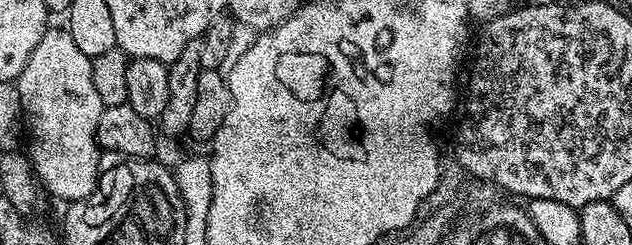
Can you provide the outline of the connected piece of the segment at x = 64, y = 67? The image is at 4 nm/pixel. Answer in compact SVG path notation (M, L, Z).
M50 27L36 43L36 51L28 55L28 63L24 63L24 71L16 82L20 109L30 116L30 133L34 136L29 157L34 175L41 188L59 197L62 203L91 197L100 176L96 127L104 106L92 83L90 59L76 47L66 27Z

